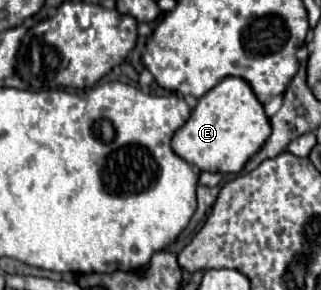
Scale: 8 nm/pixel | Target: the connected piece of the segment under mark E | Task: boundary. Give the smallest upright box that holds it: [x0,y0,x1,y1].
[171,76,271,174]

